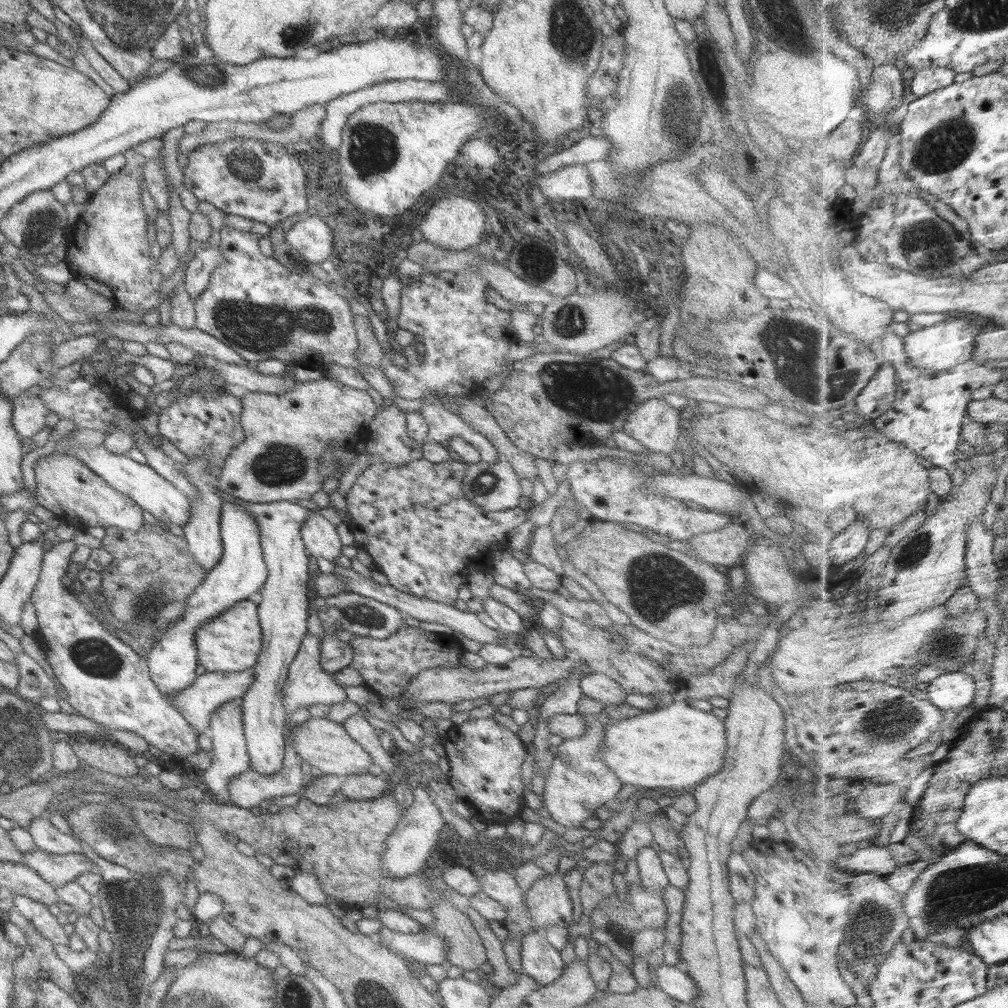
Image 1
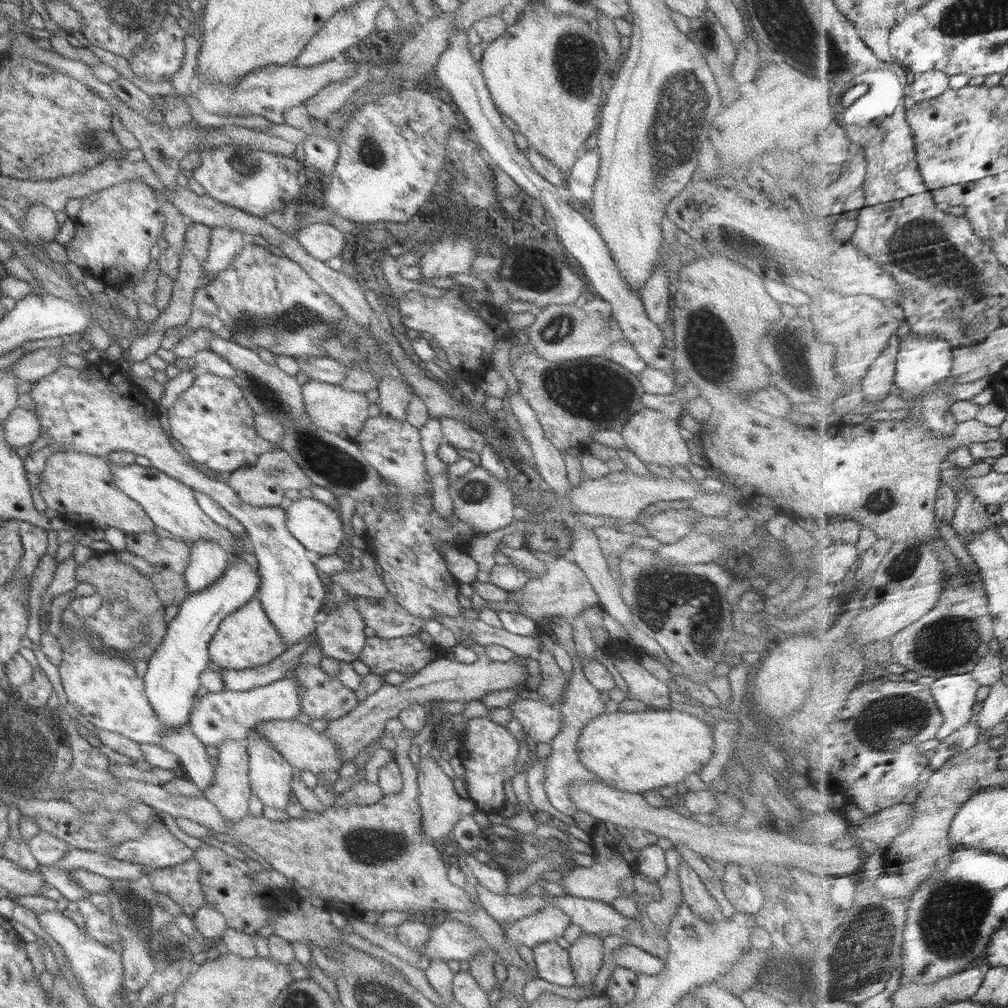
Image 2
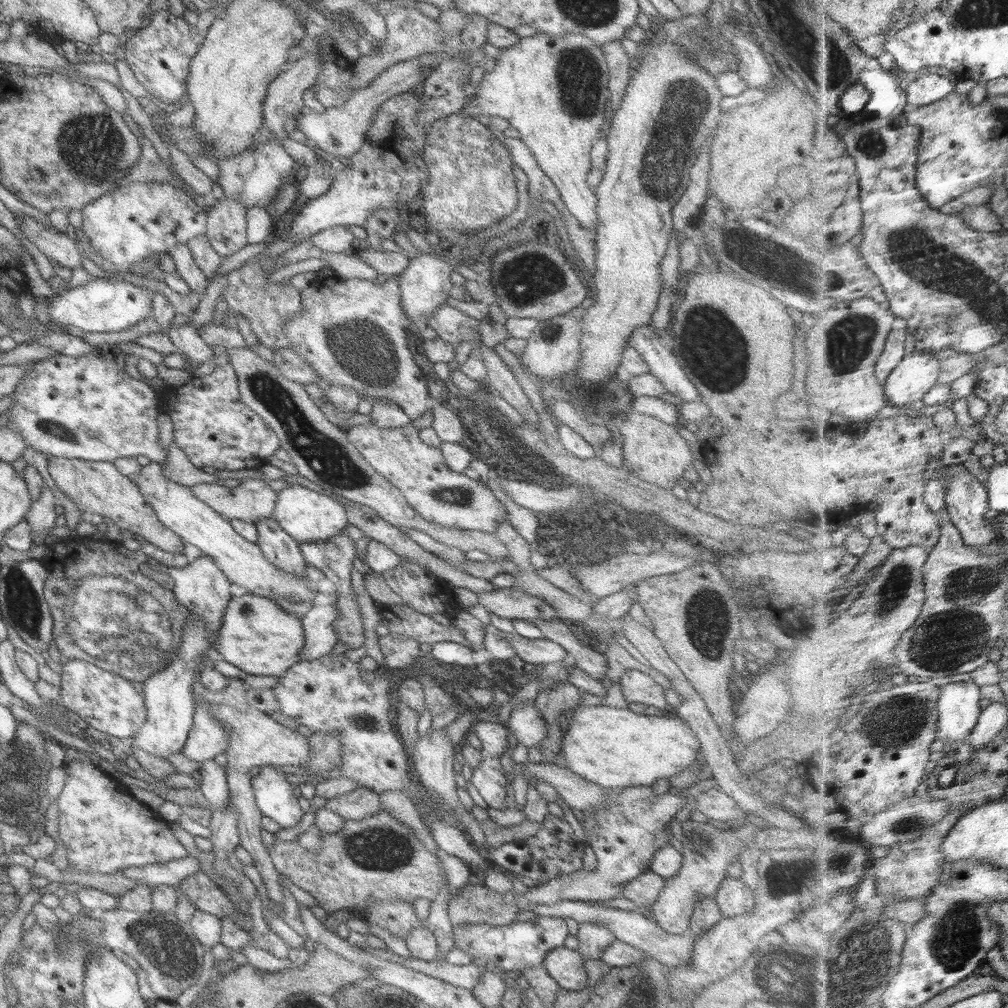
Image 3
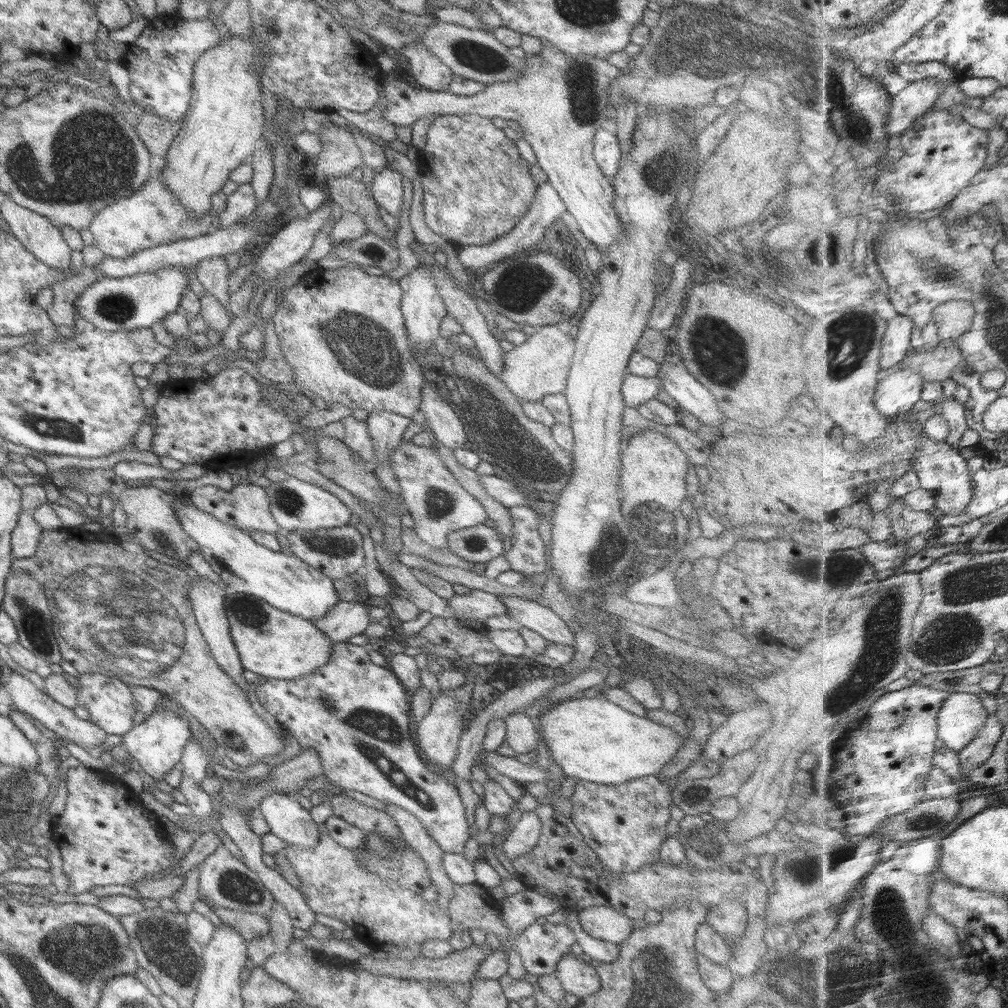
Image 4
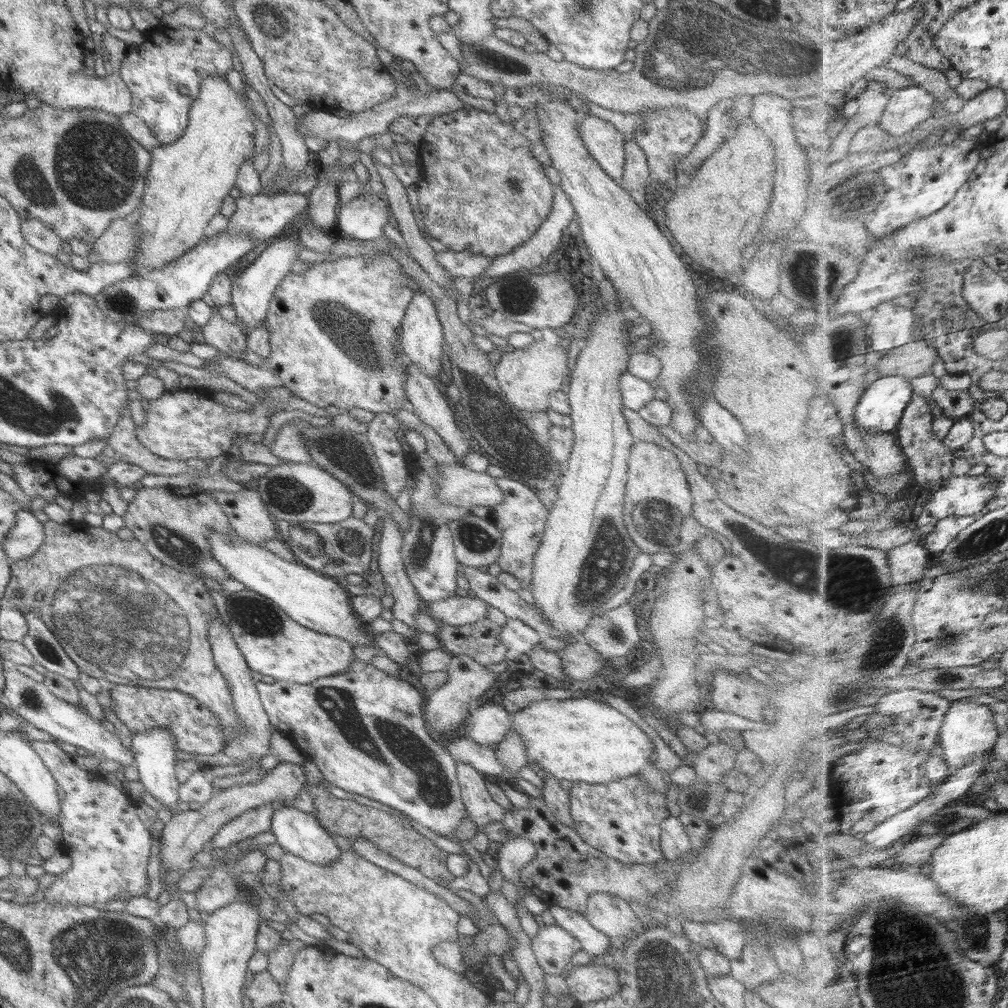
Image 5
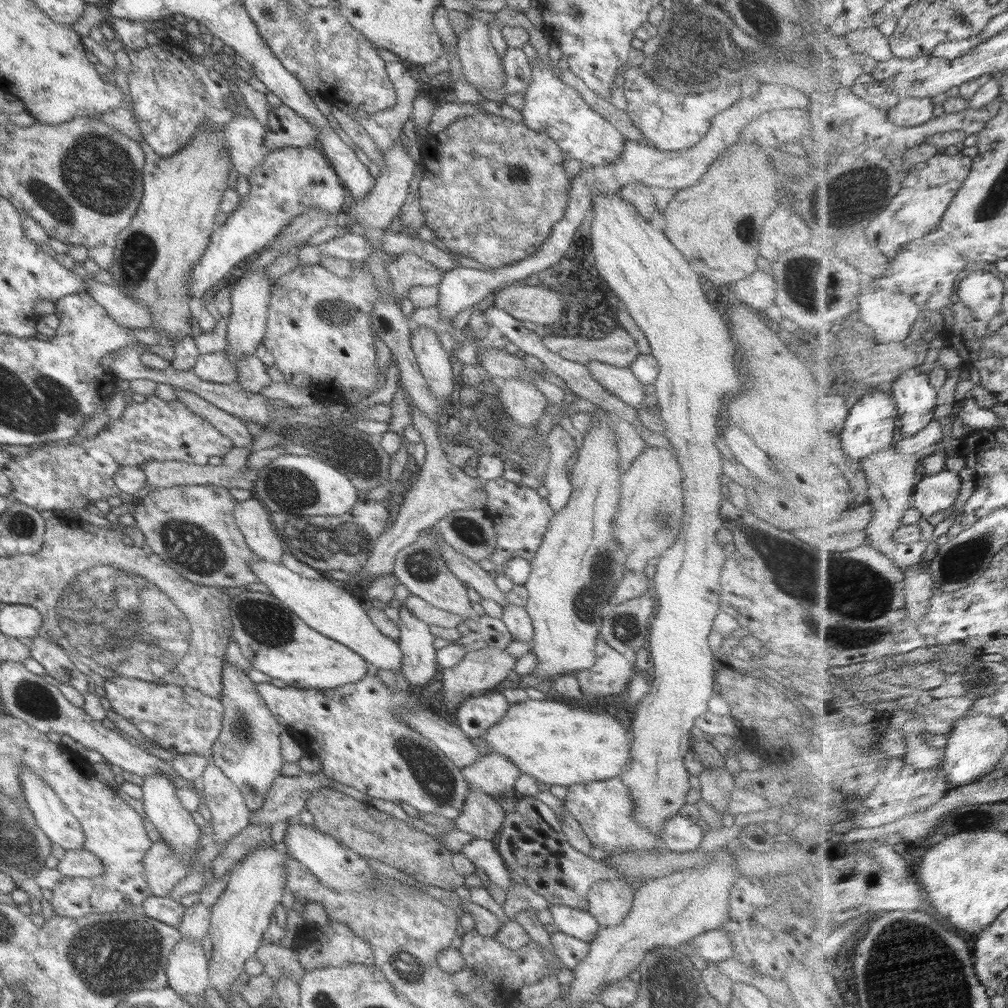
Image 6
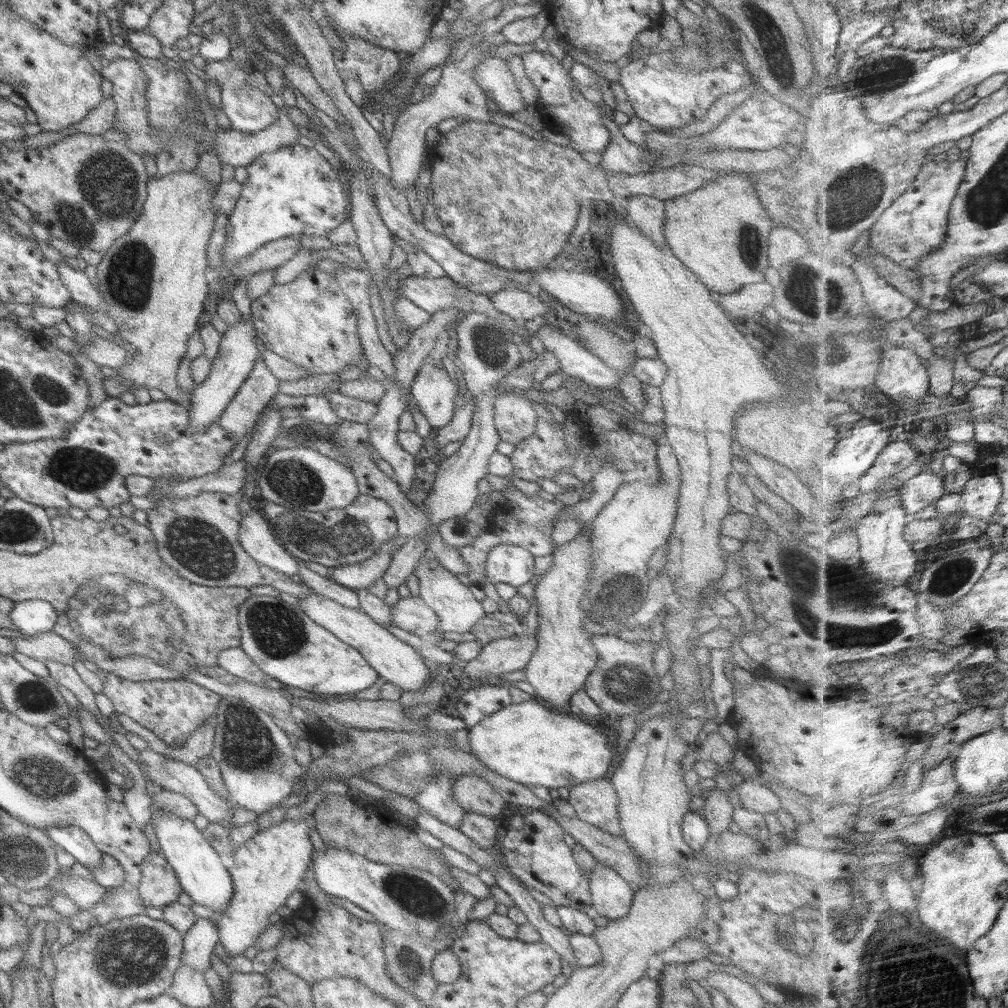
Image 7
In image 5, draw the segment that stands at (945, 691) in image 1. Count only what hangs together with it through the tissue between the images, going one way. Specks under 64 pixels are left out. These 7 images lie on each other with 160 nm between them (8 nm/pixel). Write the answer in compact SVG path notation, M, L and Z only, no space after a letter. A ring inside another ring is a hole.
M965 701L952 703L952 707L945 717L939 741L939 744L944 748L942 756L948 764L950 774L969 764L972 758L979 758L986 752L994 750L999 738L1000 733L997 730L997 724L995 724L995 714L991 712L989 706Z

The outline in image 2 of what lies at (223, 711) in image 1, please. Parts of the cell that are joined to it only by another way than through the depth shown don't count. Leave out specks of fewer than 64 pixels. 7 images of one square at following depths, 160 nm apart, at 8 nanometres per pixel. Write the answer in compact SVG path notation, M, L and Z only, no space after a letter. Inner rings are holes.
M226 740L217 746L217 768L214 768L214 781L201 790L203 796L216 808L221 818L226 822L237 822L248 815L248 798L250 786L248 783L248 754L244 740Z

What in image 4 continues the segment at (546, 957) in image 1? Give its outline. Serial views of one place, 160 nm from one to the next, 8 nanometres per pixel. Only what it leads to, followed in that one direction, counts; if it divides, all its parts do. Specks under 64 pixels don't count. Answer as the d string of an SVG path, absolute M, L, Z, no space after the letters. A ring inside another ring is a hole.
M567 953L555 965L553 976L565 994L581 1000L599 989L599 978L589 963Z

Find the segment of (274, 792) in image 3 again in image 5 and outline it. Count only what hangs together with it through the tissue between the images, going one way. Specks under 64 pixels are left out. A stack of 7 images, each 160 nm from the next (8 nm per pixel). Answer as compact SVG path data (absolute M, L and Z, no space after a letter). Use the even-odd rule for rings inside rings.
M282 805L273 811L270 822L271 834L275 836L275 844L285 853L301 858L311 864L325 866L340 857L340 849L331 839L330 833L317 822L313 814L303 814L290 805Z

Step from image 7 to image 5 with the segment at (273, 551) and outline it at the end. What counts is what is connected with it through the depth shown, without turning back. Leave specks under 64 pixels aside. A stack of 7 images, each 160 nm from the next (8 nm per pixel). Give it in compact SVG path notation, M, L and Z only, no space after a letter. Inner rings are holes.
M254 490L235 493L209 492L219 510L227 516L227 524L243 542L261 545L264 540L278 538L274 520Z

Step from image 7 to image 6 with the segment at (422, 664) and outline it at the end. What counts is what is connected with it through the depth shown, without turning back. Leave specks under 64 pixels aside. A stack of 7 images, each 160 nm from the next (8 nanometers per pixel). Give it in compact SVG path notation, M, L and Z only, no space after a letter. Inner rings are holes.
M264 560L250 562L248 565L253 576L257 578L257 584L264 585L273 598L281 601L286 609L293 611L311 630L350 648L378 670L400 670L402 656L398 644L375 628L362 602L350 596L341 586L333 585L327 578L305 579L281 564Z

